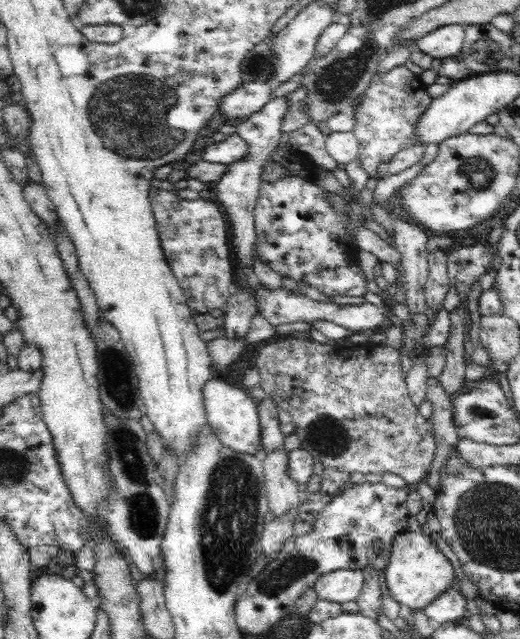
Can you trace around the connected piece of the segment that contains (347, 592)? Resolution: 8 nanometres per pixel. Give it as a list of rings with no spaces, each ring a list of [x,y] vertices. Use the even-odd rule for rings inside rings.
[[[338,569],[321,575],[312,588],[317,599],[342,604],[356,601],[363,583],[361,570]]]

